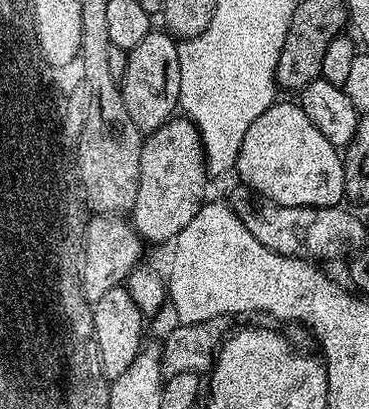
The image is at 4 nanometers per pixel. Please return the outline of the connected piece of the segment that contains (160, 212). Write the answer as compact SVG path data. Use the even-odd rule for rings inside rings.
M174 118L144 137L139 158L139 194L131 209L133 229L142 241L153 244L172 242L195 218L205 196L204 142L196 125L188 118Z

